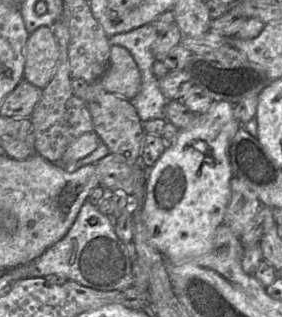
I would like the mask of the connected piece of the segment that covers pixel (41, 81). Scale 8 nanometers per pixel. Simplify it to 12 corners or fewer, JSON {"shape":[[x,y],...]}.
{"shape":[[52,28],[27,42],[24,79],[46,87],[59,54]]}

